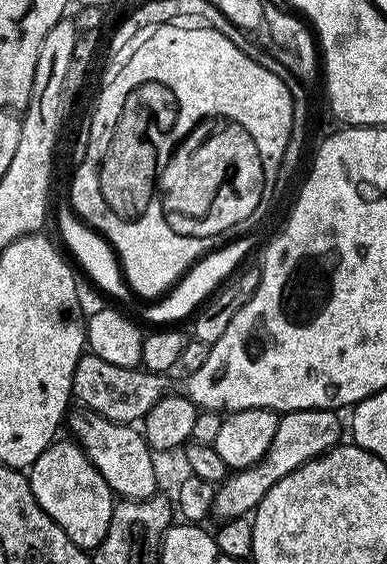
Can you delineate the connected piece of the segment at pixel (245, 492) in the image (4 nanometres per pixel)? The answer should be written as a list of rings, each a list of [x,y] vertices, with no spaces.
[[[286,410],[278,417],[275,428],[275,440],[271,440],[271,448],[261,457],[260,462],[248,466],[246,470],[230,473],[217,486],[217,495],[213,505],[213,514],[221,520],[244,518],[252,515],[257,505],[295,468],[304,462],[310,462],[320,454],[326,454],[342,441],[341,417],[336,410]]]

